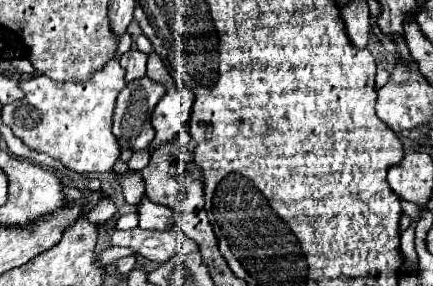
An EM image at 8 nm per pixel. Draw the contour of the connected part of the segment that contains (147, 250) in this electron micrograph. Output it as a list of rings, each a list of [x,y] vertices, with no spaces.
[[[139,226],[133,230],[111,230],[111,244],[113,246],[129,246],[137,254],[143,254],[149,260],[155,262],[167,262],[169,258],[175,258],[177,254],[193,254],[199,252],[197,242],[187,240],[187,244],[181,244],[181,236],[175,230],[167,232],[151,232],[141,230]]]

